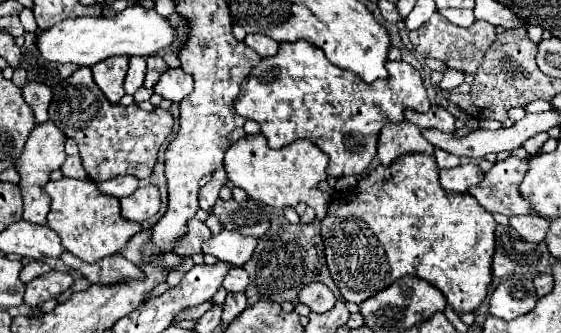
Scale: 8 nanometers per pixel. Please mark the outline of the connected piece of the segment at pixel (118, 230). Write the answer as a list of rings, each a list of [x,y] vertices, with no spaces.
[[[62,177],[60,181],[48,181],[44,185],[44,191],[52,197],[48,225],[60,235],[64,249],[84,259],[86,263],[96,263],[102,257],[120,253],[120,249],[126,247],[130,237],[142,231],[140,223],[126,221],[120,215],[120,203],[116,197],[100,193],[96,183],[90,179],[82,181]]]

